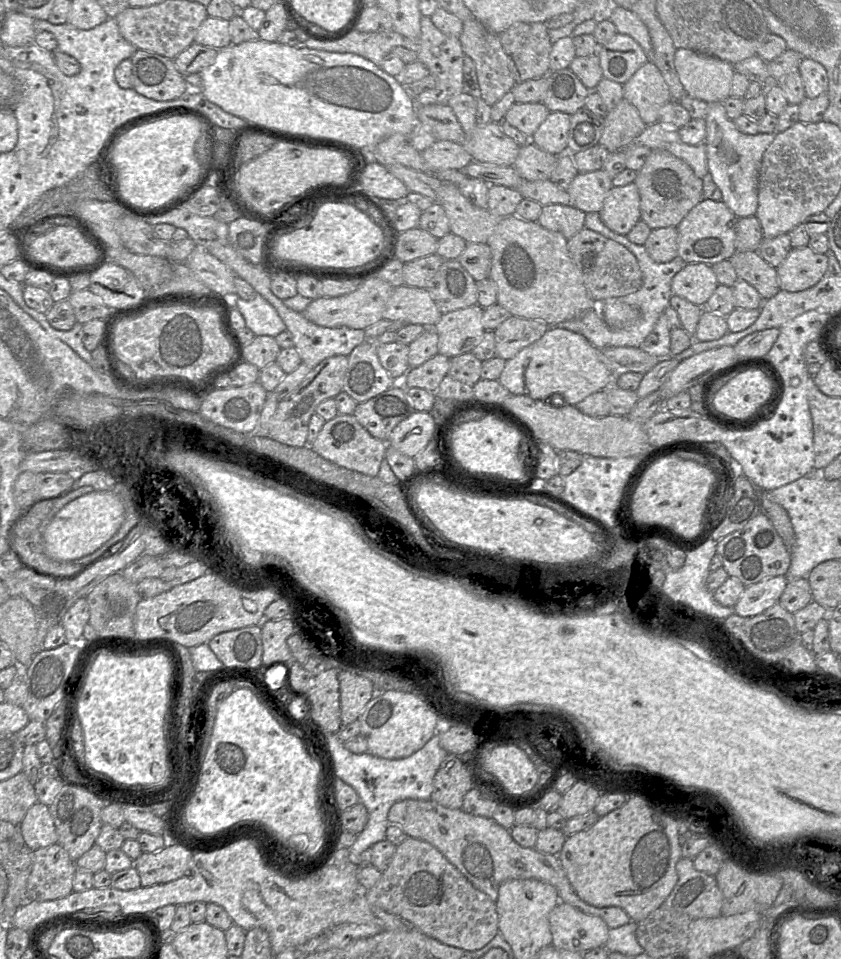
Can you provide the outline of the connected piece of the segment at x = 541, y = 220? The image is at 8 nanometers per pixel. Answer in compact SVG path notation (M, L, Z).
M549 204L542 206L537 221L545 229L559 232L570 239L585 228L585 216L585 212L574 206Z

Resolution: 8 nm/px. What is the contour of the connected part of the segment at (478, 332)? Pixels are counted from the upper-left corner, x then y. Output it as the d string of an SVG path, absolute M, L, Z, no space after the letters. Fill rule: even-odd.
M474 305L442 314L433 328L438 335L438 353L454 358L472 352L486 331L482 325L483 311Z

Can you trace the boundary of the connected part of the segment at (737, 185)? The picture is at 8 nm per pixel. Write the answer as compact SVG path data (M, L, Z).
M723 102L708 103L705 119L709 173L722 192L722 201L738 217L755 216L758 208L758 176L763 155L776 133L747 135L739 132L725 112Z

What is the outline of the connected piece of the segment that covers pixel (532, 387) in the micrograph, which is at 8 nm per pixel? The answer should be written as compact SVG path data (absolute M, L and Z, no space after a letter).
M550 327L538 341L506 360L498 381L512 395L524 395L545 401L551 407L563 408L575 406L591 394L606 390L613 383L613 374L603 362L602 351L583 335Z

